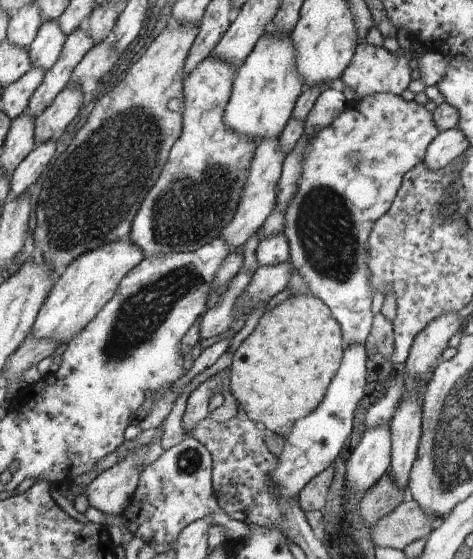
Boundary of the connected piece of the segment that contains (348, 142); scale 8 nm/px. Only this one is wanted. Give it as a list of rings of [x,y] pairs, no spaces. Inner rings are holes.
[[[375,93],[350,104],[331,126],[314,132],[306,149],[304,175],[286,212],[285,236],[290,242],[290,261],[308,280],[317,297],[329,306],[342,326],[345,345],[367,343],[374,323],[372,273],[368,265],[368,242],[374,224],[387,214],[397,198],[405,175],[425,160],[427,149],[440,130],[434,113],[424,104],[393,93]]]

